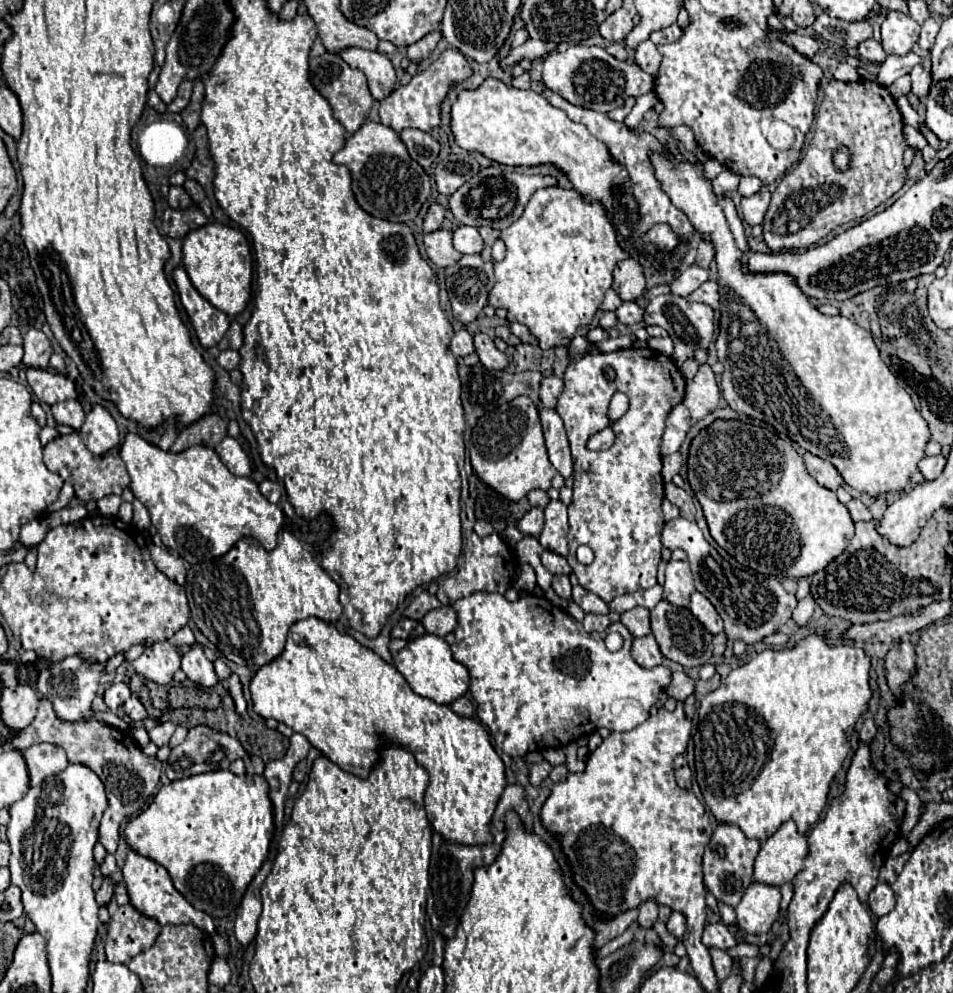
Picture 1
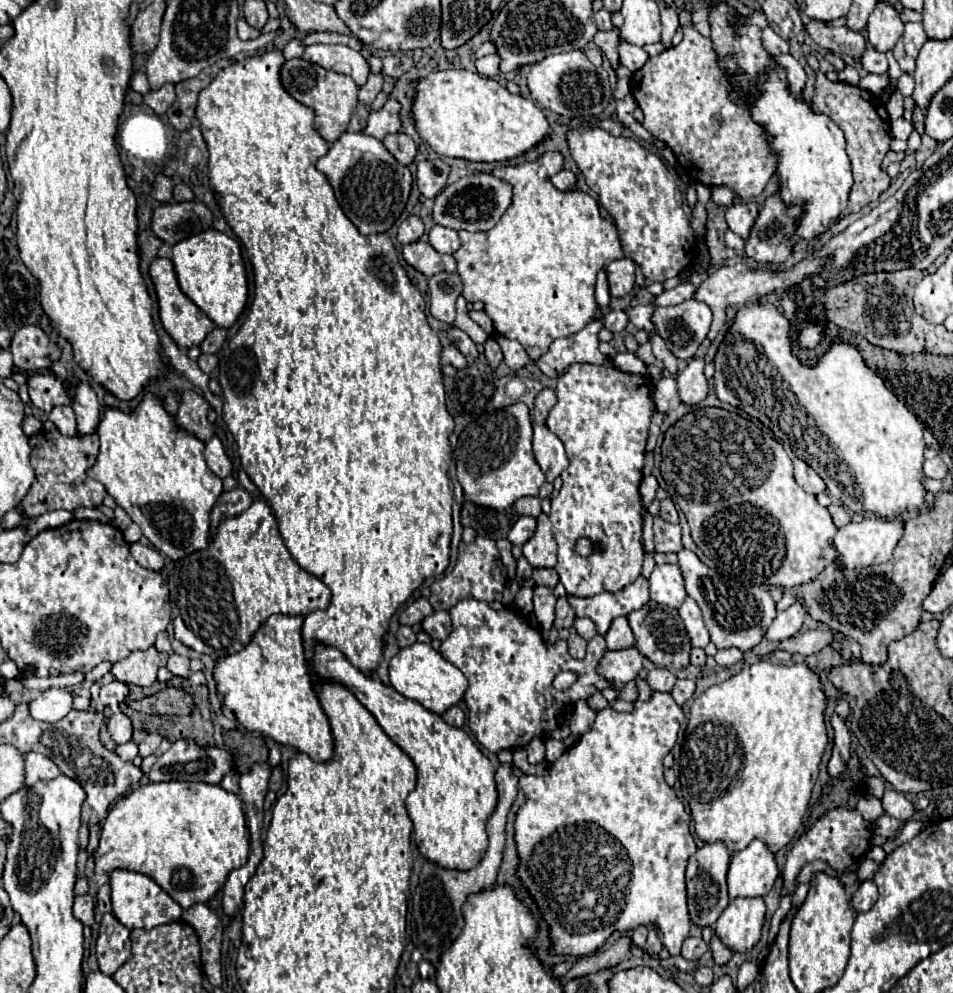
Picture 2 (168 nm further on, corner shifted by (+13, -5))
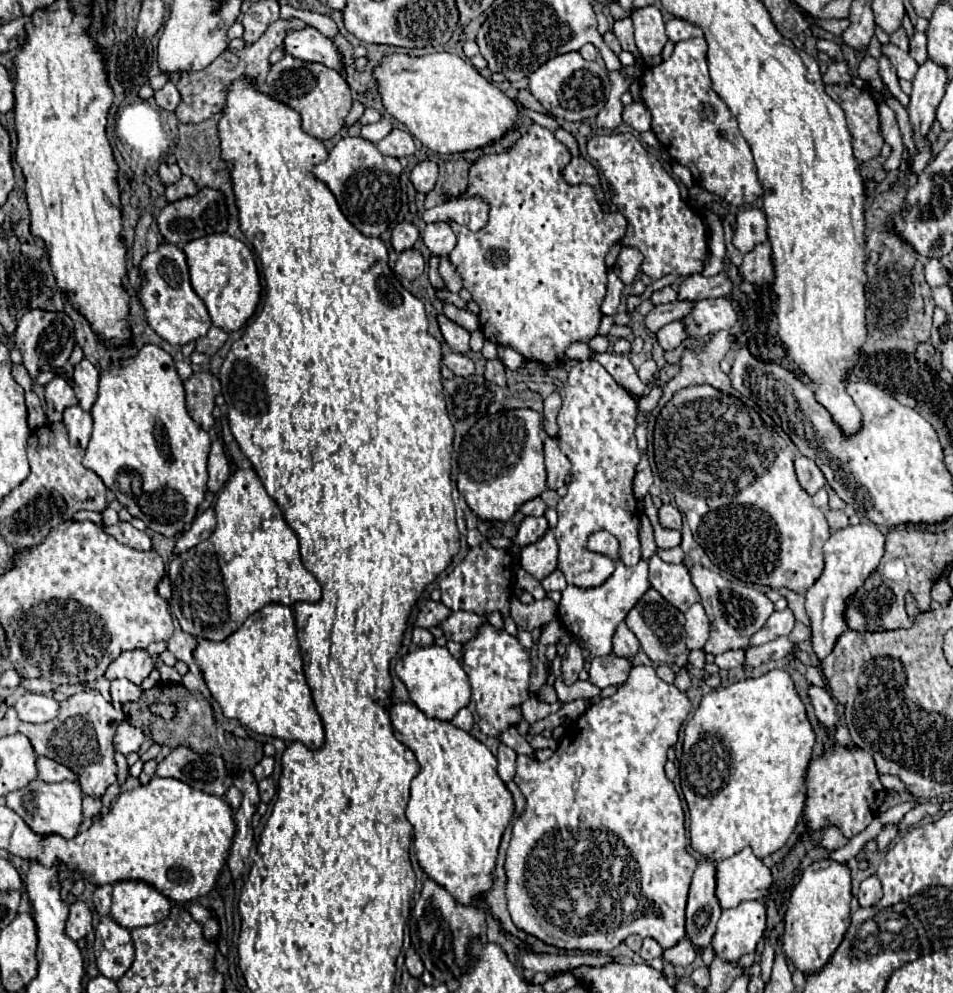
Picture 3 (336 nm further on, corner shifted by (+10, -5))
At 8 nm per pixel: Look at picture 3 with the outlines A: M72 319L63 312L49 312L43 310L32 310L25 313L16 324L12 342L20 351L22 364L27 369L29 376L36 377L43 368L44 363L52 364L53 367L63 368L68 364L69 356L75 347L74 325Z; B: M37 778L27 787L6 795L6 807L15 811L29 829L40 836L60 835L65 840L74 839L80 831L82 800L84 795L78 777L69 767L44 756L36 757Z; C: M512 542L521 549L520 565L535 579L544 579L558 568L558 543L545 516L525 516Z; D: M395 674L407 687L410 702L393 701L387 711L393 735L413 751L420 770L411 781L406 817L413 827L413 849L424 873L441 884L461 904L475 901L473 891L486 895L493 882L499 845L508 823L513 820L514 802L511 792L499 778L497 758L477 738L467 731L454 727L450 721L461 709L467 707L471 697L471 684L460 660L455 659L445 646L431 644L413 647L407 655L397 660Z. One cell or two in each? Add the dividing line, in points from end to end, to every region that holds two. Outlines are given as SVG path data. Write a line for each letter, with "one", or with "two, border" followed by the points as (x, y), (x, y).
A: one
B: two, border (36, 780), (40, 779), (45, 782), (56, 782), (65, 779), (77, 780)
C: two, border (549, 527), (538, 539), (521, 547)
D: two, border (410, 702), (414, 702), (428, 716), (441, 718), (449, 722)

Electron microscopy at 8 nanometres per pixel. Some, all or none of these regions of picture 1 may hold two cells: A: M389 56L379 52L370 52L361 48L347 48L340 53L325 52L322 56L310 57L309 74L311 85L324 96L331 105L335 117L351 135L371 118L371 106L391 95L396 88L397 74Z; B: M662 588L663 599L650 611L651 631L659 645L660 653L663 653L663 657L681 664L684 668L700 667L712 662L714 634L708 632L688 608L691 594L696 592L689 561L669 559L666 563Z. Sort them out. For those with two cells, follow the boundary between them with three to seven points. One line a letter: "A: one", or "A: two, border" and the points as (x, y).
A: two, border (340, 53), (339, 55), (345, 61), (364, 74), (368, 90), (376, 102)
B: two, border (663, 599), (675, 605), (687, 607)

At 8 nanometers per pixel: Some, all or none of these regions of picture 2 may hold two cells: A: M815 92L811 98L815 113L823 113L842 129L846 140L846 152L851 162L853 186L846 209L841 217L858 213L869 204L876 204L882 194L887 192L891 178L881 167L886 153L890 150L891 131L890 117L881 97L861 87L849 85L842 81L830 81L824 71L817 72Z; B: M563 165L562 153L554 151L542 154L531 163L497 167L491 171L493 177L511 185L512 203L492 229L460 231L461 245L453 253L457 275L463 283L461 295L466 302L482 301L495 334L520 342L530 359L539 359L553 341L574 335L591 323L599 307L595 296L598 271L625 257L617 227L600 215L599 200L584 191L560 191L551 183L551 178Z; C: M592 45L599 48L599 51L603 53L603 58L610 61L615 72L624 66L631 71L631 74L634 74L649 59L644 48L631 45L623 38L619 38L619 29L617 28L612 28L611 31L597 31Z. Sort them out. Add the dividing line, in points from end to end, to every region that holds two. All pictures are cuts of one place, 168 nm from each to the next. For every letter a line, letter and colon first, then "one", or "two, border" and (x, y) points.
A: one
B: one
C: two, border (619, 38), (617, 51), (618, 60), (621, 65)

